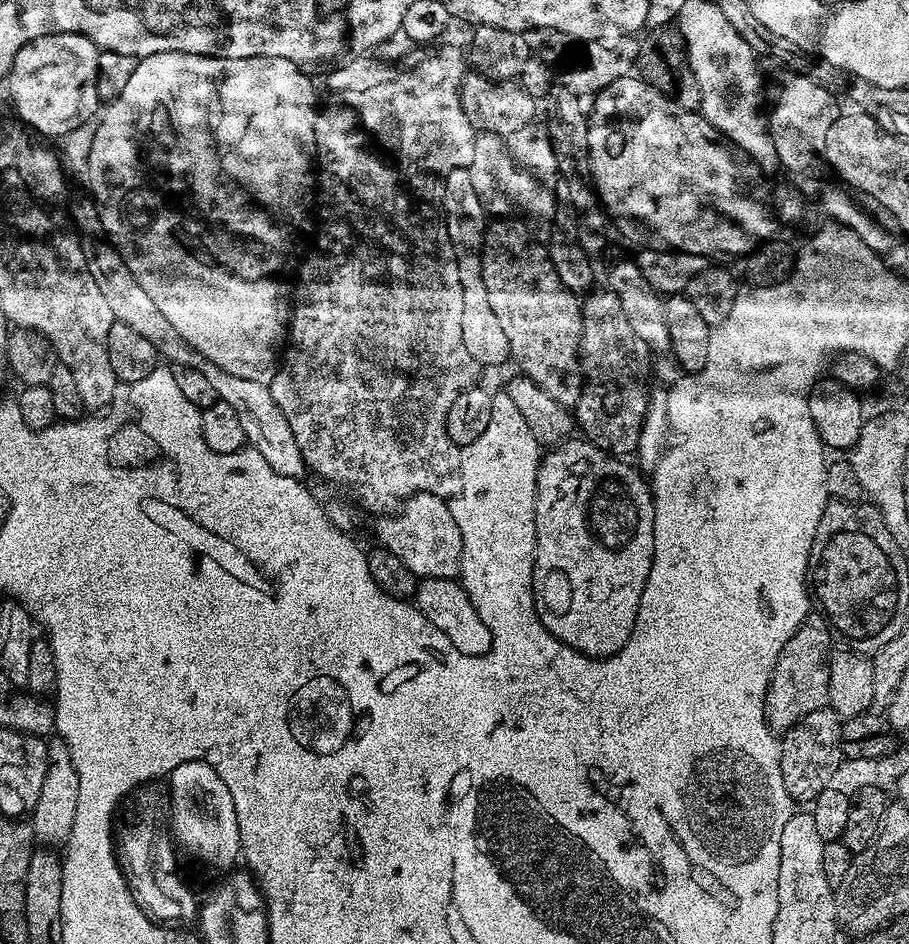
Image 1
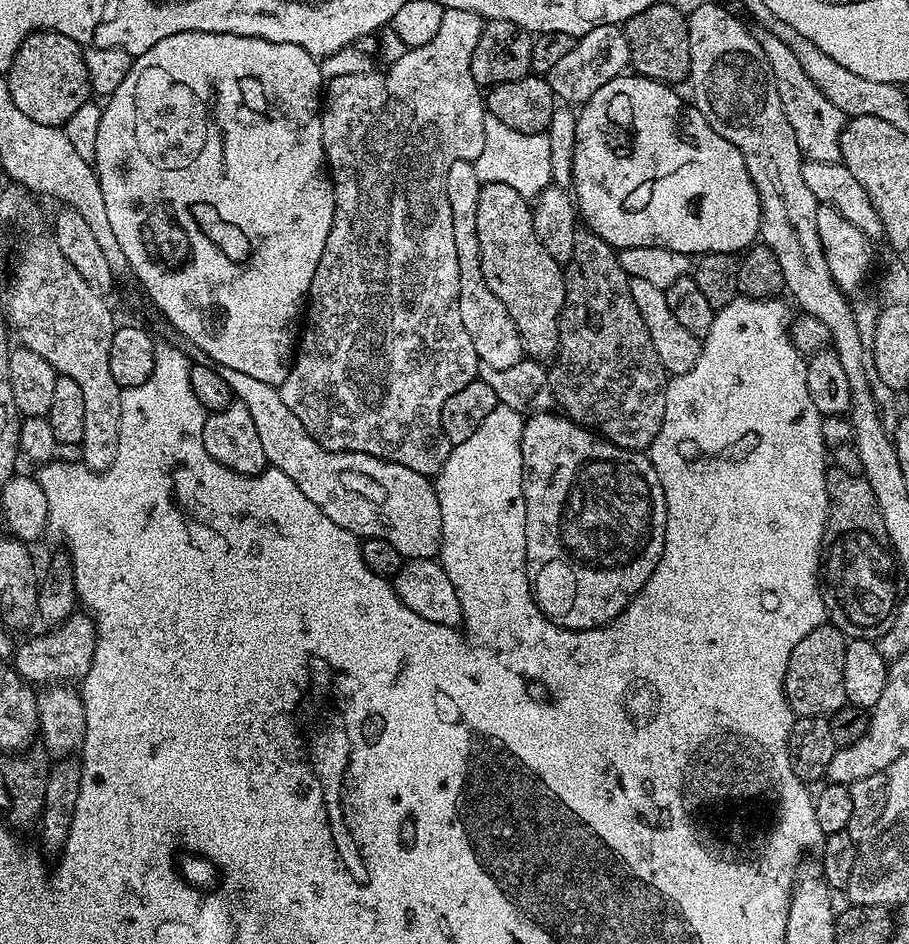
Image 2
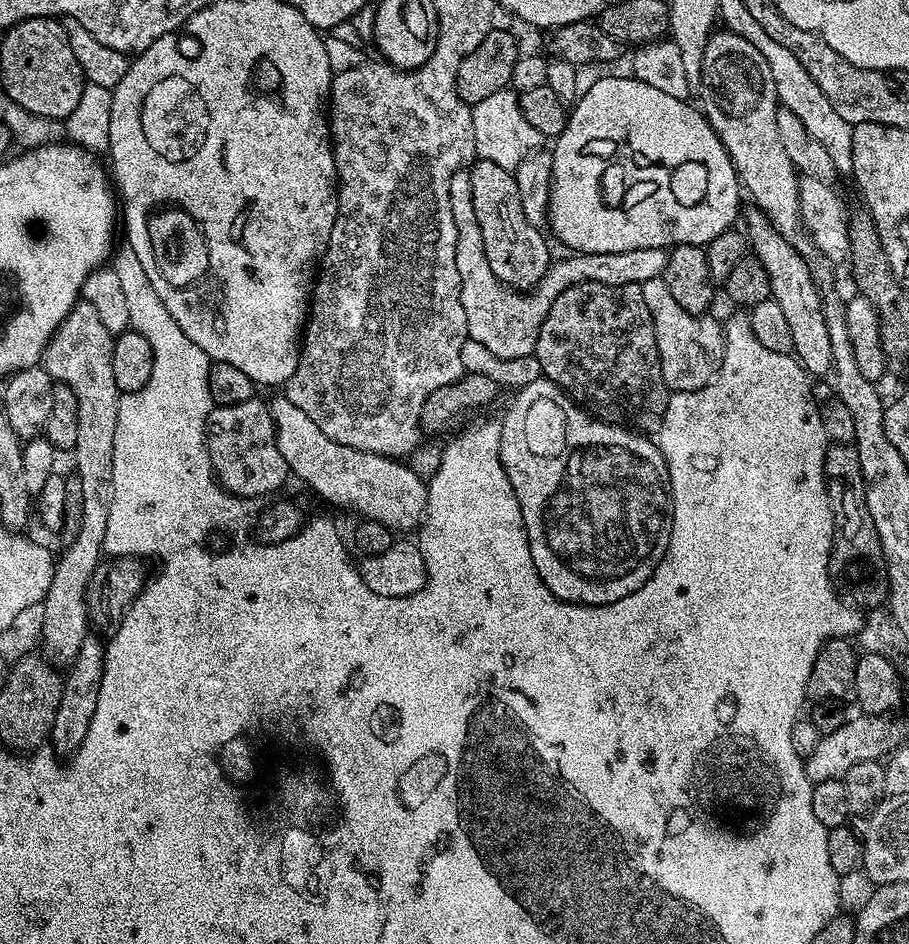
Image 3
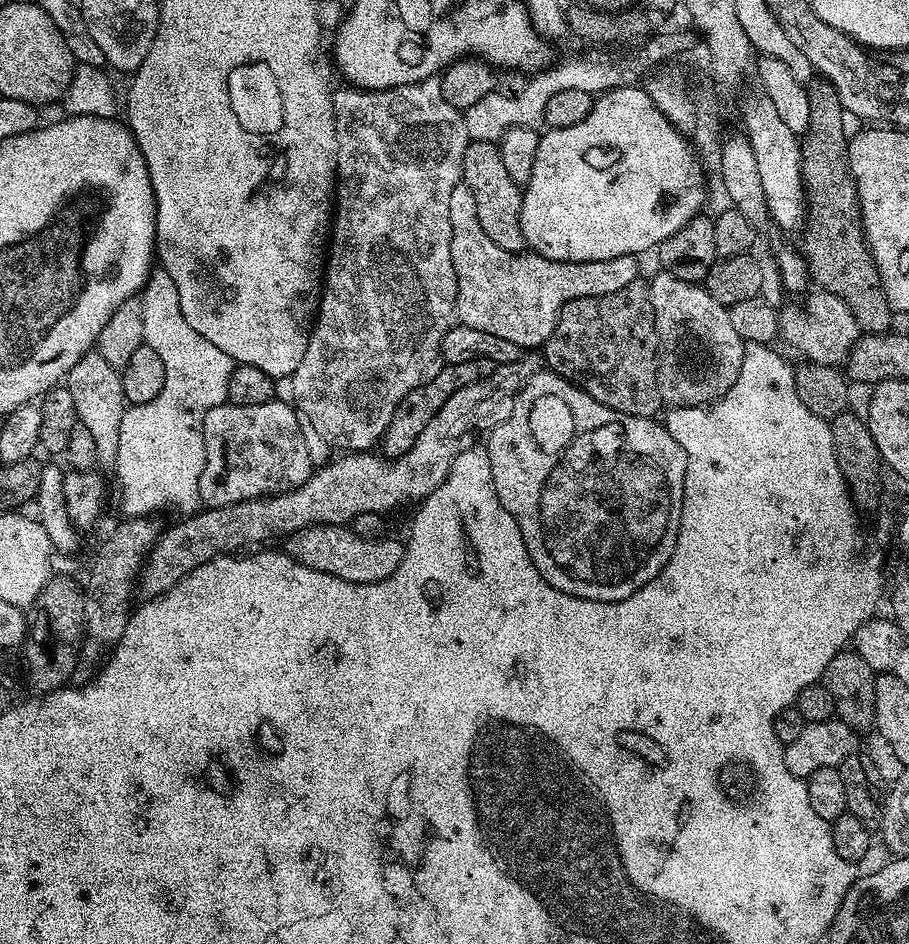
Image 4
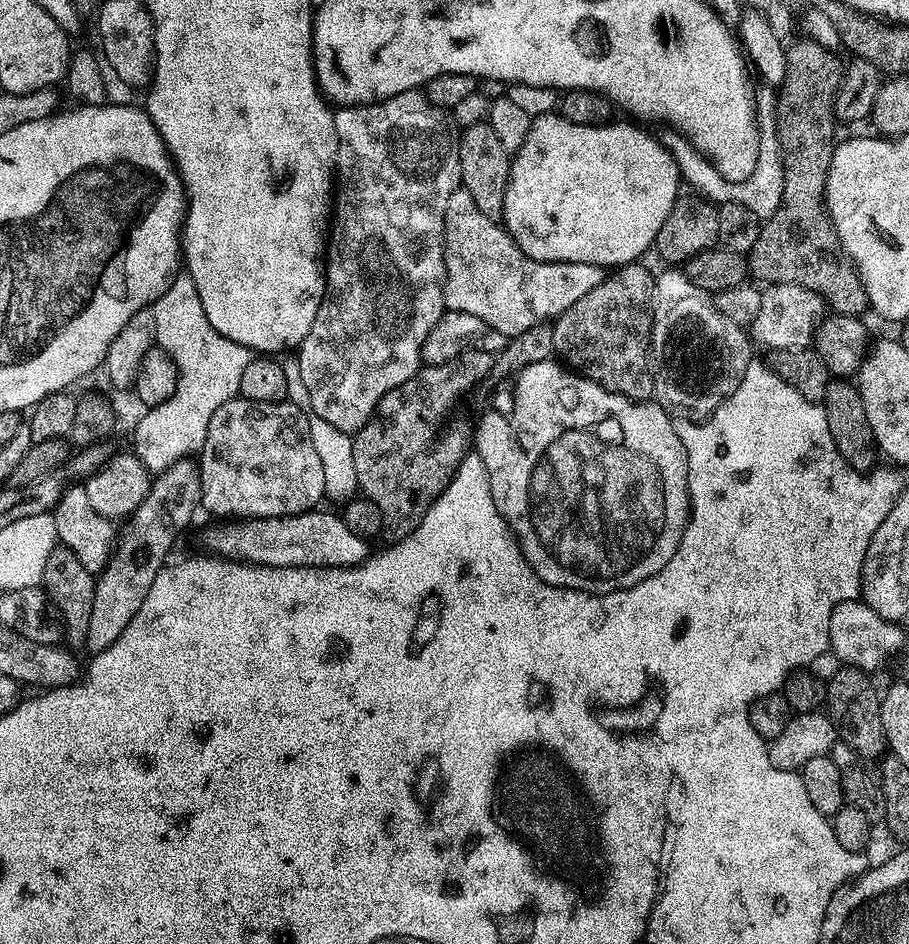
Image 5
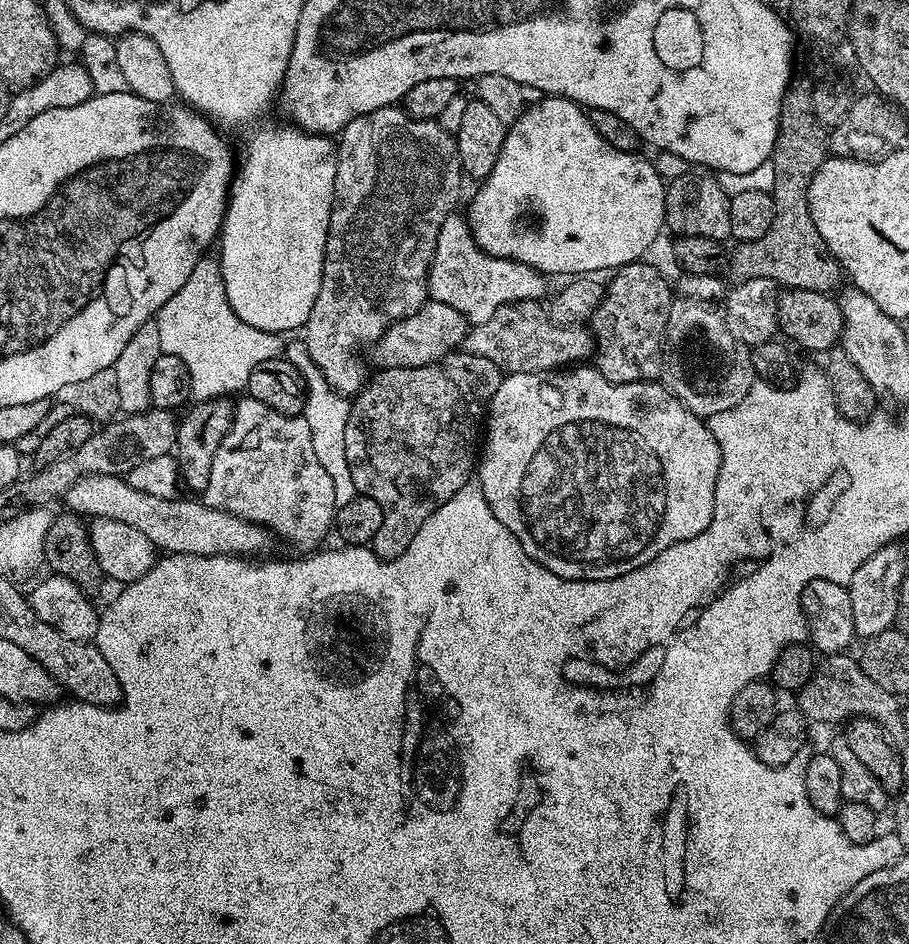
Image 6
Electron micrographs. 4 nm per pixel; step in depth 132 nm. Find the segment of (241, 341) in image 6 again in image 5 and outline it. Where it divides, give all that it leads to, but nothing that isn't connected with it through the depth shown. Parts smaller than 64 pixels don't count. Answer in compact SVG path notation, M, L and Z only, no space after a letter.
M177 274L166 294L162 294L162 298L158 298L151 309L154 314L156 344L162 350L166 350L166 354L170 354L174 366L180 372L174 398L166 398L162 406L147 409L143 413L145 416L136 424L134 455L144 463L149 472L159 474L174 462L199 453L203 448L210 418L214 418L214 410L240 396L242 374L246 371L246 366L250 366L254 353L251 348L238 342L230 342L230 338L218 334L218 330L210 326L210 318L206 318L206 310L202 310L202 298L198 298L198 286L194 286L194 278L187 274Z

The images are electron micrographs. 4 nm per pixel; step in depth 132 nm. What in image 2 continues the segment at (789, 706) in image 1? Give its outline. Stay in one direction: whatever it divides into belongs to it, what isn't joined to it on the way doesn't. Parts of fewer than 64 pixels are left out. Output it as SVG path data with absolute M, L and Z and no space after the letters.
M830 622L820 624L790 654L790 662L786 666L784 693L790 710L797 716L826 716L848 704L846 698L846 678L842 678L842 670L846 670L846 646L848 640Z

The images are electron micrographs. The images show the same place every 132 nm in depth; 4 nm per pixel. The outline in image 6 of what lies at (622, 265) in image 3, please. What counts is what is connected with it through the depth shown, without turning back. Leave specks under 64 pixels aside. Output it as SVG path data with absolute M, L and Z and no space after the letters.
M453 214L442 222L434 258L428 271L428 294L438 302L446 302L468 319L469 325L486 322L504 304L517 304L520 300L543 301L549 295L544 273L517 260L507 260L483 252L472 237L463 215Z

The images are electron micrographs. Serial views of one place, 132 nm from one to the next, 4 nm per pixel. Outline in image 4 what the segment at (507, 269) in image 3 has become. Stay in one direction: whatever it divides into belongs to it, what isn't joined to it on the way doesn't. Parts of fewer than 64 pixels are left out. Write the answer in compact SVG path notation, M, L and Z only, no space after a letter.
M473 140L468 143L464 155L462 182L474 194L474 206L478 206L478 222L482 222L482 230L486 230L490 242L502 246L502 250L523 253L526 245L522 234L522 188L521 185L514 182L514 178L510 178L506 166L502 162L500 149L495 143L482 142L481 140Z

